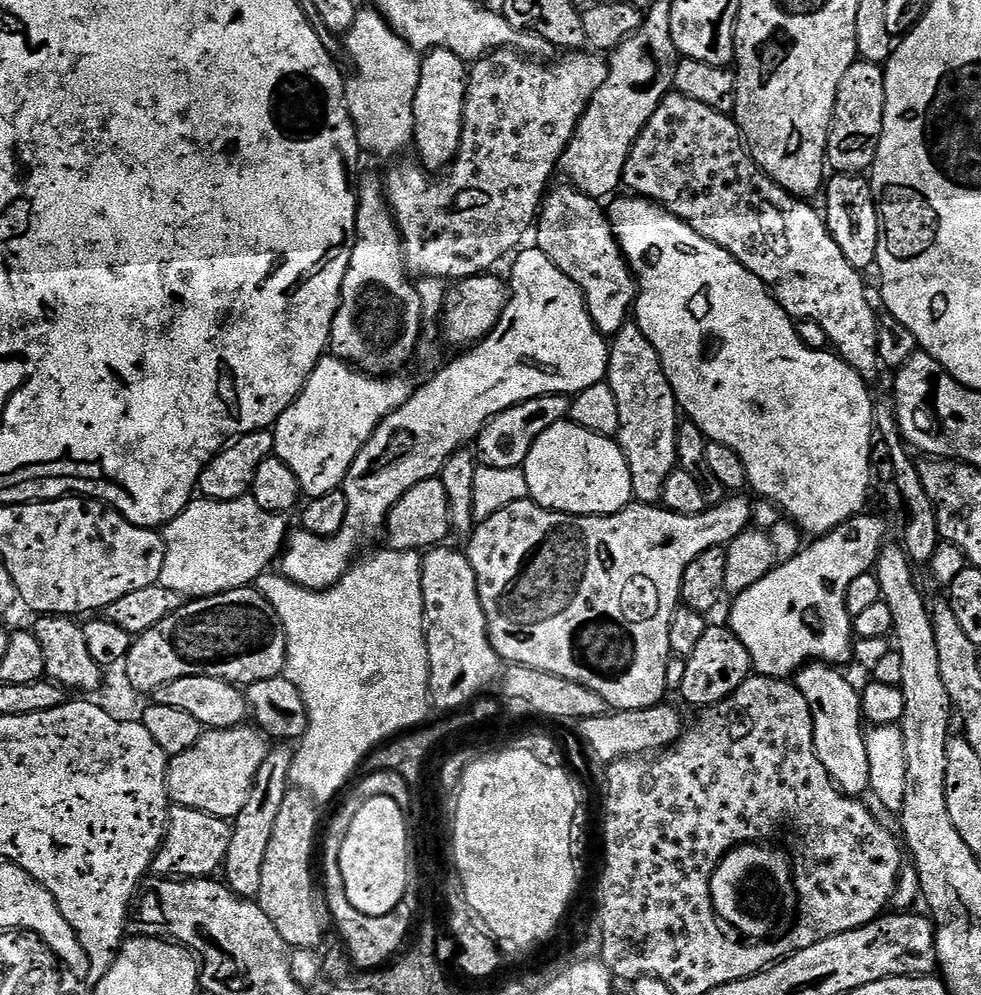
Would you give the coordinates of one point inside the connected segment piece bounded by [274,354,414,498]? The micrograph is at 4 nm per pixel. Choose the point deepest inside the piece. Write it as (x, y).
(319, 435)

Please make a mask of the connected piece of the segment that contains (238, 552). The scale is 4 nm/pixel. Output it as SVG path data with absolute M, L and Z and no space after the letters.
M207 498L193 499L192 503L187 504L182 510L182 514L178 514L178 518L174 518L163 529L164 545L166 546L166 562L162 566L162 574L160 575L160 584L166 590L174 590L178 594L182 594L186 598L200 600L204 596L216 596L221 590L229 588L243 588L246 582L256 582L260 575L271 566L272 563L277 563L278 557L281 555L282 549L285 547L286 541L290 535L290 527L288 528L287 515L278 513L268 513L258 506L258 502L251 498L243 500L209 500Z

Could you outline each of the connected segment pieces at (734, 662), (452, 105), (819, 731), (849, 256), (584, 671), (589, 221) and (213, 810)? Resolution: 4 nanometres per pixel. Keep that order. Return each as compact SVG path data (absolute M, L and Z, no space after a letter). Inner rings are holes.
M710 626L706 634L702 634L698 646L694 646L694 650L686 658L686 674L682 678L682 686L678 692L679 695L684 695L684 700L688 704L707 706L722 702L753 675L752 659L746 646L738 642L731 627L723 627Z
M434 48L420 61L420 81L413 102L414 126L416 127L414 148L420 151L418 160L425 169L440 168L439 170L444 170L456 159L464 125L464 99L468 93L468 74L469 69L466 67L465 61L460 60L458 54L450 54L450 50Z
M813 662L796 673L794 683L812 711L814 746L822 766L826 766L826 774L844 795L860 798L869 791L870 784L866 728L862 723L860 692L840 671L839 667Z
M837 172L827 177L823 196L822 215L834 242L838 242L838 250L842 250L850 266L861 270L871 269L876 262L880 237L880 210L871 183L860 174Z
M732 494L725 499L722 504L714 504L704 509L702 514L697 516L687 516L686 514L674 514L669 512L667 508L663 506L657 506L654 504L642 504L639 502L633 502L628 507L623 508L620 512L615 512L609 516L571 516L565 512L555 512L554 510L546 510L542 506L538 506L533 500L519 500L518 502L510 502L510 506L506 506L502 510L498 510L494 514L490 514L490 518L479 521L476 527L472 530L472 535L467 541L468 548L466 547L466 555L469 562L474 566L474 574L476 575L476 581L478 582L478 598L482 602L482 610L486 614L486 622L488 623L488 633L490 634L490 642L494 646L494 650L500 655L501 661L507 662L509 665L521 664L527 668L533 668L534 670L542 670L546 674L558 674L558 678L566 678L570 682L578 682L582 686L586 686L590 690L594 690L594 694L598 694L606 703L608 703L609 709L619 710L625 712L626 710L638 710L639 708L652 708L658 703L661 703L665 699L664 692L668 688L666 682L666 666L672 656L672 647L670 646L670 626L672 625L672 616L676 613L678 605L681 603L680 587L682 586L682 578L686 574L686 566L690 566L690 562L694 562L694 558L698 558L698 554L702 554L706 550L711 548L718 548L721 546L727 546L732 540L738 538L744 532L750 528L752 524L752 505L751 499L747 500L747 495L744 494Z
M575 186L567 187L553 187L545 195L534 224L534 244L578 286L597 330L614 334L629 323L638 295L636 277L628 267L601 201L593 200Z
M252 726L201 731L198 742L194 742L190 750L169 759L168 799L173 805L190 810L202 810L211 816L231 821L246 806L269 751L269 741Z

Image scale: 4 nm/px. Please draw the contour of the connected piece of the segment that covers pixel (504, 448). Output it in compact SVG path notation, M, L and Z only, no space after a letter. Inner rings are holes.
M539 396L516 404L513 408L502 410L502 414L494 417L474 441L479 463L483 467L498 470L521 467L525 458L530 454L534 442L538 442L538 438L542 434L546 434L546 430L550 430L550 426L561 423L569 412L568 396Z

